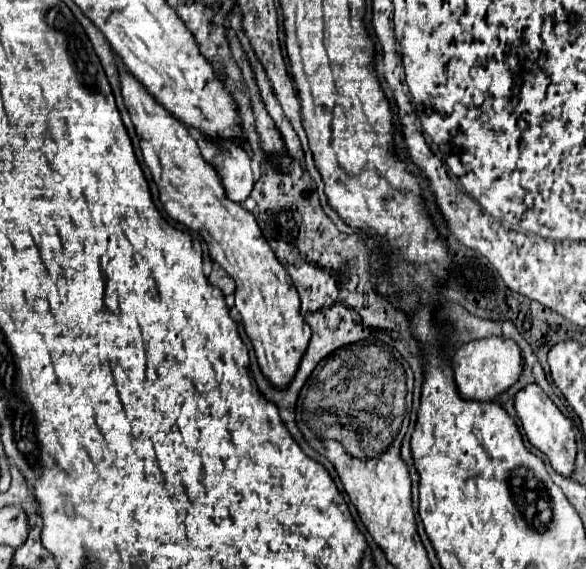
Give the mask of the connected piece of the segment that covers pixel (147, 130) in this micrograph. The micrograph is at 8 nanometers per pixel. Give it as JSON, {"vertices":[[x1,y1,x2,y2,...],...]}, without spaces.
{"vertices":[[118,62,118,70,122,96,140,138,144,162,158,186,164,210,170,218,200,232,208,244,210,258,218,262,236,282,236,308,242,314,244,330,256,350,258,364,276,388,286,388,286,384,294,378,300,358,310,342,310,326,300,314,300,298,290,276,274,256,270,244,266,244,254,214,242,204,228,200,216,168,202,158,188,128,182,126,182,122,178,122,164,106,160,106,154,96,150,96,146,88,138,84,130,72,126,72,122,62]]}

